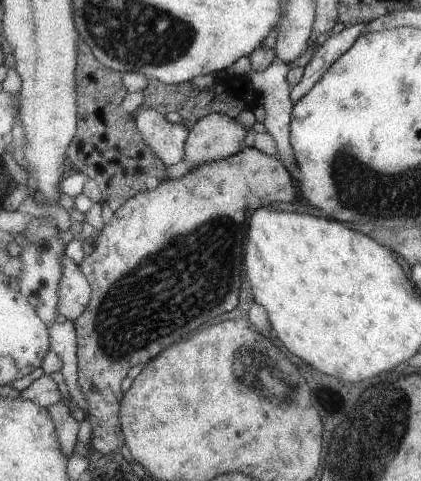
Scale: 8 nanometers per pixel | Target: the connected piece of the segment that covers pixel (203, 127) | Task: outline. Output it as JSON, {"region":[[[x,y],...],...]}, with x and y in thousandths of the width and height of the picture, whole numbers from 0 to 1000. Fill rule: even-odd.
{"region":[[[489,237],[447,270],[435,301],[435,331],[454,337],[451,351],[487,335],[539,333],[570,314],[568,299],[589,274],[591,270],[537,237]]]}

